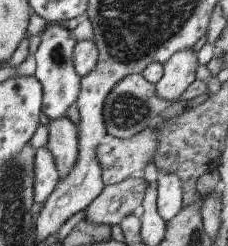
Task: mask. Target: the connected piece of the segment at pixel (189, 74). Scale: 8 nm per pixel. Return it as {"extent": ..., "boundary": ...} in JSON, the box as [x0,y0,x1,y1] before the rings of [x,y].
{"extent":[157,50,198,100],"boundary":[[[180,50],[176,52],[165,65],[164,78],[157,82],[158,96],[164,100],[178,100],[196,80],[196,68],[198,63],[197,52]]]}

